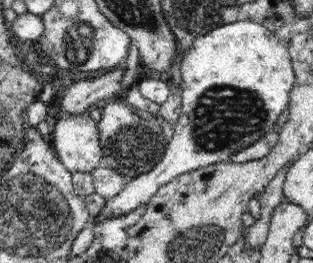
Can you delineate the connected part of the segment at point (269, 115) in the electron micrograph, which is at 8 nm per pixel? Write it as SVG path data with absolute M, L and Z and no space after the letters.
M240 19L222 25L207 35L197 37L189 51L181 57L182 111L176 131L164 149L163 158L152 171L131 179L121 193L106 199L98 221L131 213L133 209L146 205L163 185L179 175L228 161L239 151L260 141L274 129L279 116L289 108L289 93L295 83L294 69L284 42L264 25L250 19Z

